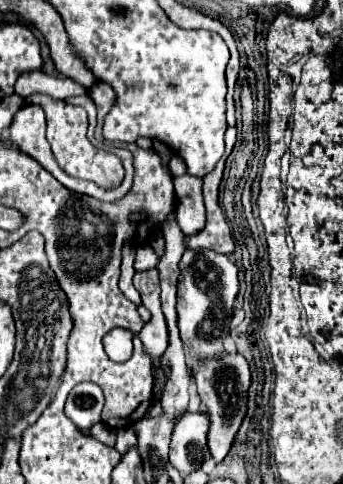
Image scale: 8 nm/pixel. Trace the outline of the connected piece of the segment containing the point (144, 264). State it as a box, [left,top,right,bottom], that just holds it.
[135,243,159,271]

